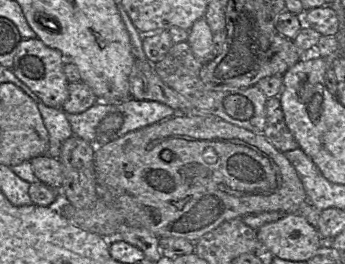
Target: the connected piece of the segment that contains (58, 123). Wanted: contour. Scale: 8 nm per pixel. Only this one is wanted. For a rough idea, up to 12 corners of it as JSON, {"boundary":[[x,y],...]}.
{"boundary":[[38,108],[49,133],[46,156],[58,158],[73,136],[61,108]]}

